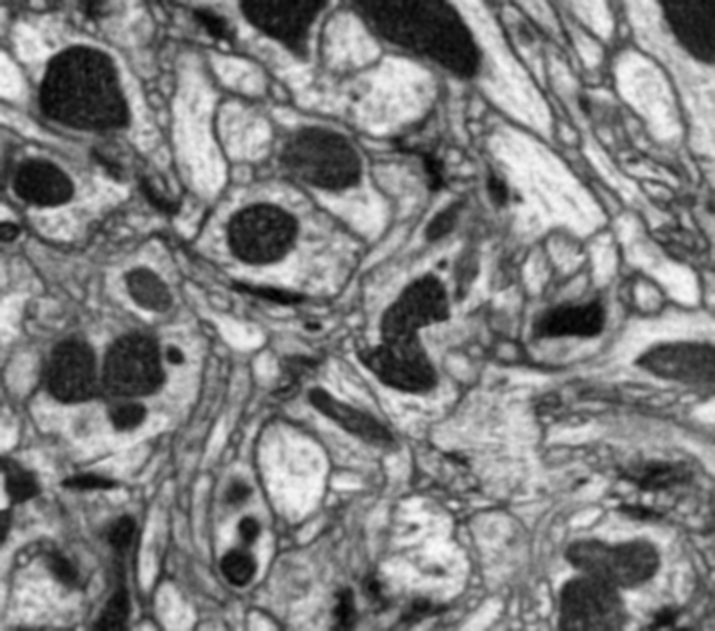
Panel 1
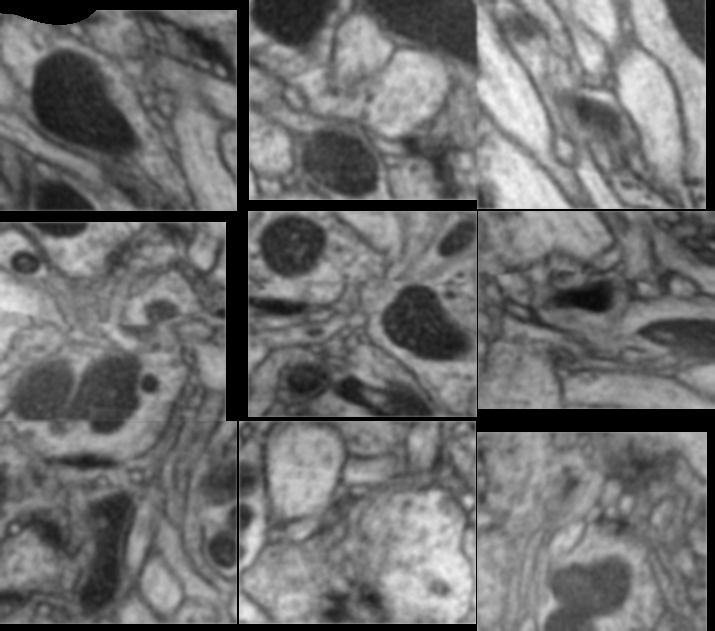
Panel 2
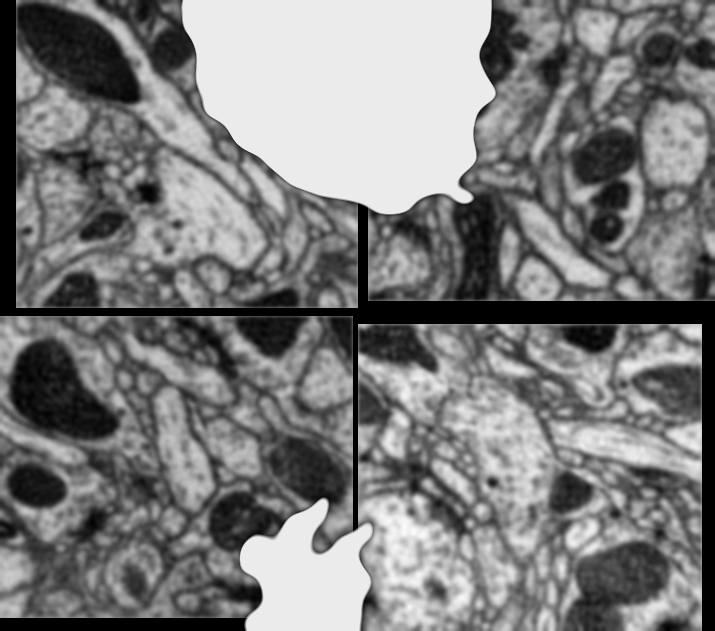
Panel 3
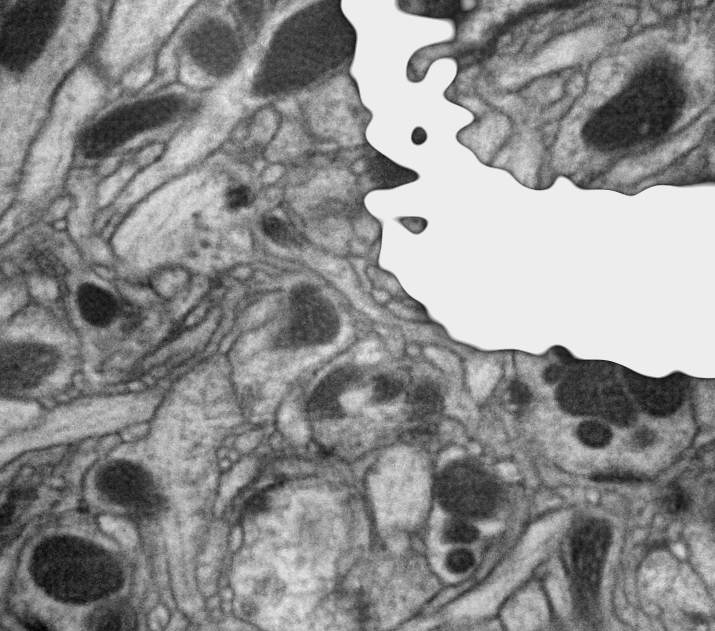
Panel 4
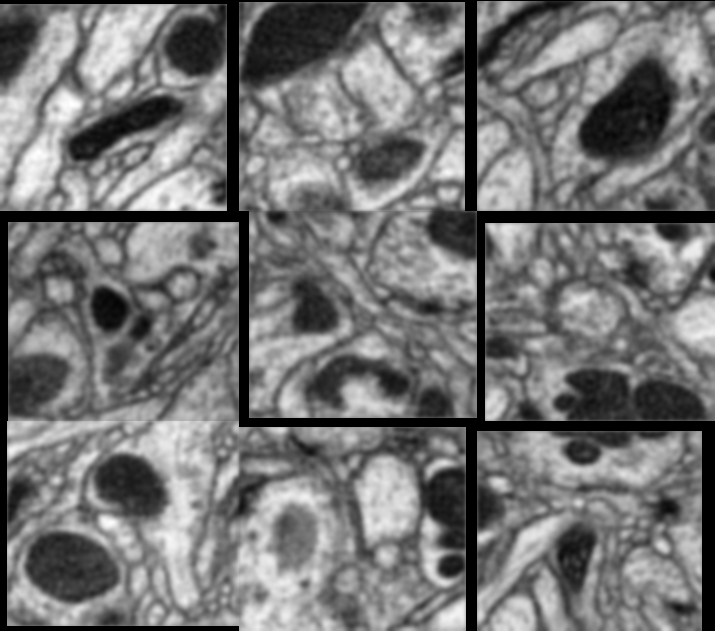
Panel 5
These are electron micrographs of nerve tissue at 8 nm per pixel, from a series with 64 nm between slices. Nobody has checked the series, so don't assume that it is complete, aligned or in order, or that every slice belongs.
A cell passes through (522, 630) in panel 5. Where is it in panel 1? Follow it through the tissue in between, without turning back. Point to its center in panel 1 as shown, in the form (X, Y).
(176, 609)

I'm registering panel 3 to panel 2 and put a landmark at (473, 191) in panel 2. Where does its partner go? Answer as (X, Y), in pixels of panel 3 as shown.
(117, 194)

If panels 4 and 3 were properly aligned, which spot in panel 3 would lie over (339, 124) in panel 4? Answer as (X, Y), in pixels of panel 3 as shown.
(54, 128)

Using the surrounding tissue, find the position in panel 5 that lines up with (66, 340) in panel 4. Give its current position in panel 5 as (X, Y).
(80, 349)

